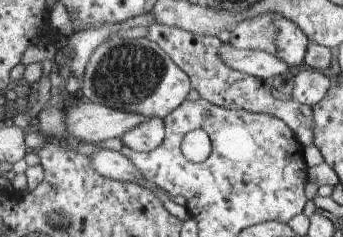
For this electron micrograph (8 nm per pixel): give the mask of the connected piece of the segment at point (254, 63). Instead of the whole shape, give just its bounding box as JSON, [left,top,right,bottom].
[220,42,290,82]

